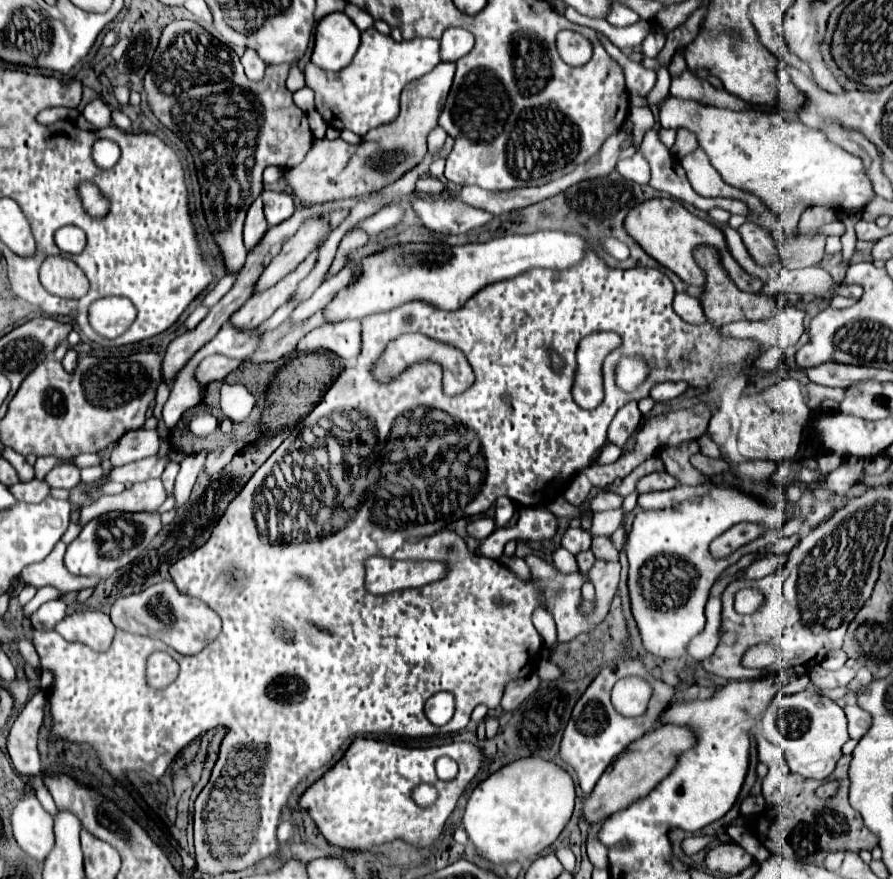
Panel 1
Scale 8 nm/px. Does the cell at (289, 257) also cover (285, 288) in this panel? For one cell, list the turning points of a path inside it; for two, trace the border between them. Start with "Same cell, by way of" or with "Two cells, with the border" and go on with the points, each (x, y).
Two cells, with the border (252, 294), (266, 291), (273, 287), (273, 285), (276, 285), (282, 278), (295, 271), (317, 249)

